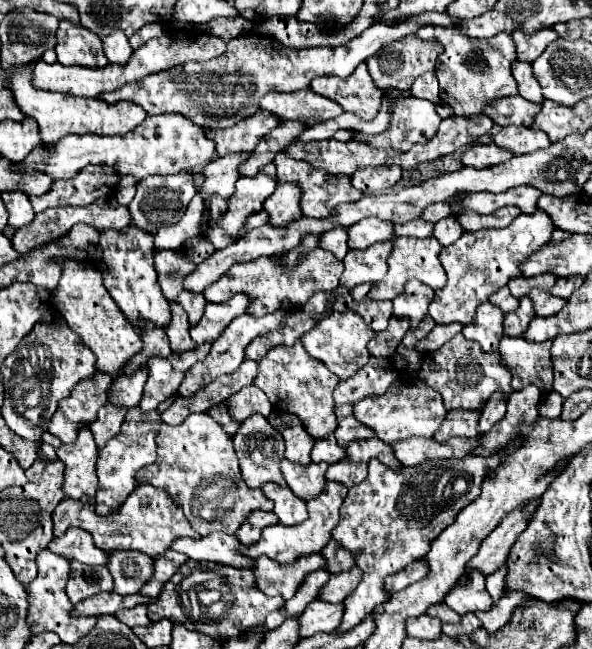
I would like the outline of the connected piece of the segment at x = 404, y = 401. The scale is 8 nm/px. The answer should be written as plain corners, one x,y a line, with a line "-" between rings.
402,373
398,381
382,395
382,397
366,397
354,405
354,415
360,423
376,431
376,437
394,445
396,441
408,437
424,437
432,439
446,419
446,409
442,405
442,397
438,397
436,389
430,389
424,381
416,379
416,375

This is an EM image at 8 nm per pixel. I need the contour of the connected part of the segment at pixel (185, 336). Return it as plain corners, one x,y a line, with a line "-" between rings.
170,303
170,309
172,309
172,321
168,327
164,327
164,331
168,335
172,353
184,353
184,351
194,349
196,345
190,337
190,323
188,323
186,313
176,303

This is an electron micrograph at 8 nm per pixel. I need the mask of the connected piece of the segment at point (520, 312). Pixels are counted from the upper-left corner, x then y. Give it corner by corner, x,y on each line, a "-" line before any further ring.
522,297
520,307
504,317
504,335
522,337
524,331
528,329
530,319
534,319
534,317
536,315
534,315
534,309
532,309
532,301
528,297

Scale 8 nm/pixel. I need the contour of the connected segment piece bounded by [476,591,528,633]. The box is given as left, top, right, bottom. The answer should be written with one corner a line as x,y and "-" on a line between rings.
506,591
504,597
492,605
490,611
486,613
476,613
478,619
482,621
482,627
488,633
498,631
500,627
504,627
512,615
512,611
516,609
516,605
520,605
528,595
526,593
518,593
518,591

